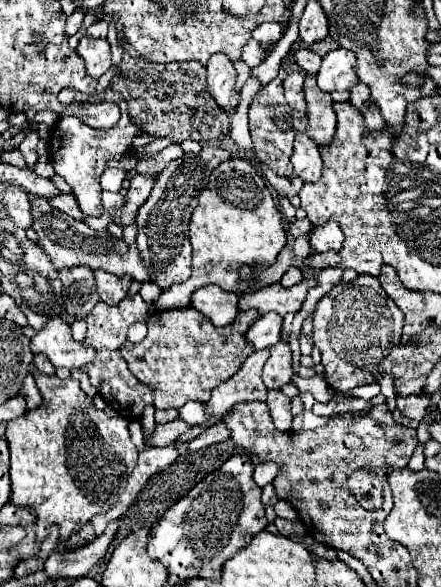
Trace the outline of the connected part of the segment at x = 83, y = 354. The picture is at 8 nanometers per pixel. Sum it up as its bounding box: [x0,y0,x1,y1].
[30,317,96,371]

